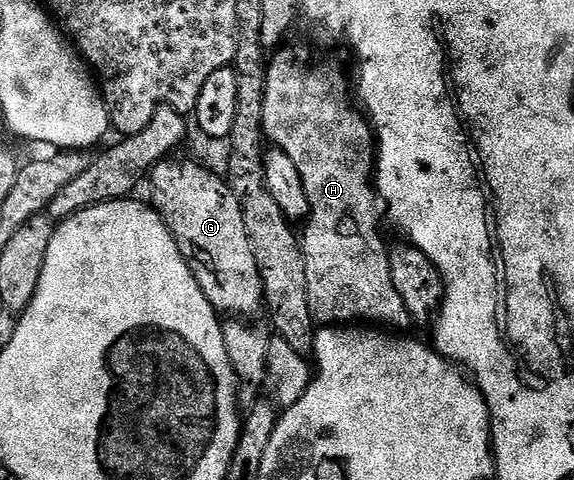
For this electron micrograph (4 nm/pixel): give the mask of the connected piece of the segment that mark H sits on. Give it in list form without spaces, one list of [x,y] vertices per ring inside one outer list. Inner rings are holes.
[[[276,49],[275,59],[267,62],[263,137],[274,149],[285,152],[285,156],[297,164],[297,172],[301,172],[305,192],[309,196],[311,212],[301,241],[303,253],[307,255],[305,276],[309,280],[311,316],[323,326],[382,324],[384,327],[392,326],[387,328],[395,332],[406,331],[403,329],[410,327],[412,320],[397,288],[393,288],[389,246],[383,243],[383,234],[379,231],[381,203],[373,185],[377,157],[375,132],[364,111],[353,101],[352,91],[351,94],[347,91],[347,78],[341,67],[331,62],[307,62],[305,55],[287,49]]]

